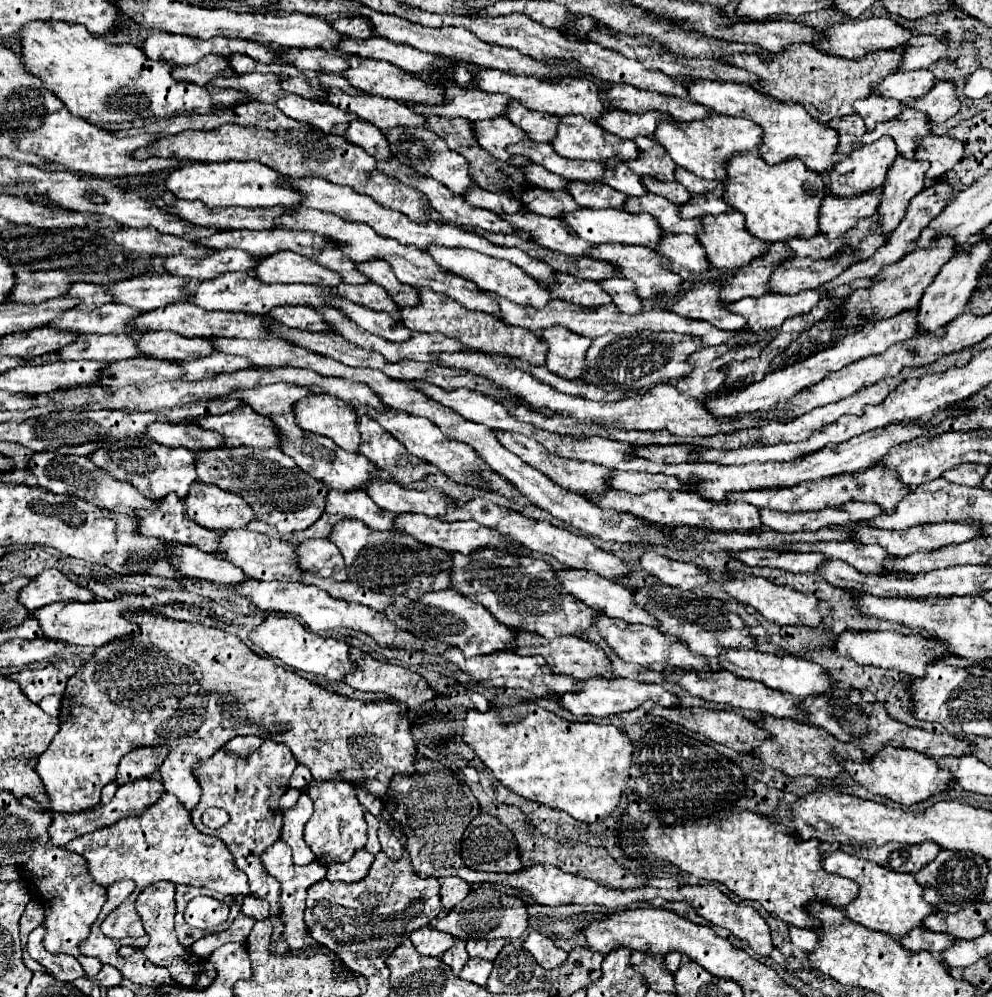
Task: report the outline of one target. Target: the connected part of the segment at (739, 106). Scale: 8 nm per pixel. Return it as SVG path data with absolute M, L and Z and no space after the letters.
M687 80L689 82L689 96L697 104L703 104L717 114L747 118L763 128L763 144L761 144L761 158L769 164L779 164L791 158L799 158L809 166L813 172L829 172L833 170L833 154L837 152L839 134L831 130L827 124L817 122L809 116L803 106L793 102L773 102L767 94L757 92L749 84L735 84L735 82L709 82L709 80Z

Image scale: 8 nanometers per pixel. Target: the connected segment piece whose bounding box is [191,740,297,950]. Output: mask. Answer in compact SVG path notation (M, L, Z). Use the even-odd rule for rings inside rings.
M263 740L261 748L257 748L249 756L235 756L235 754L225 752L225 750L219 750L217 754L213 754L213 758L199 762L195 766L195 778L201 784L203 794L201 794L201 802L191 812L193 824L199 832L209 834L209 836L217 836L227 844L229 852L235 858L235 864L249 878L251 896L263 898L271 904L273 940L277 944L277 950L285 950L285 942L281 942L283 924L281 924L279 918L275 918L281 912L279 910L281 888L279 888L279 882L271 874L267 874L265 868L261 866L259 854L261 854L261 850L271 846L281 834L283 818L281 818L281 812L279 812L279 798L289 788L289 778L295 772L295 768L297 768L297 760L293 758L291 750L285 744L277 744L273 740ZM209 806L219 806L219 808L227 810L231 820L219 830L211 830L211 828L203 826L201 814Z

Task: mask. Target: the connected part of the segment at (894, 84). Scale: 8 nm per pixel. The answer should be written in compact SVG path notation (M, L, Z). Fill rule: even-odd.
M915 70L915 72L897 72L885 78L885 82L877 86L877 92L903 102L907 98L923 98L925 94L929 94L933 86L935 76L931 70Z

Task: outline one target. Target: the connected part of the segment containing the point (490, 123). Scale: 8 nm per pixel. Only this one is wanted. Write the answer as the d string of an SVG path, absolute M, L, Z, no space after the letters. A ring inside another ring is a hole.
M501 116L501 118L481 120L481 122L473 122L471 126L473 126L475 134L477 134L479 146L485 148L493 158L497 158L501 162L507 162L507 164L513 164L517 168L531 164L529 158L515 156L515 154L507 152L509 146L513 146L517 142L523 142L527 138L525 130L515 126L509 118Z

